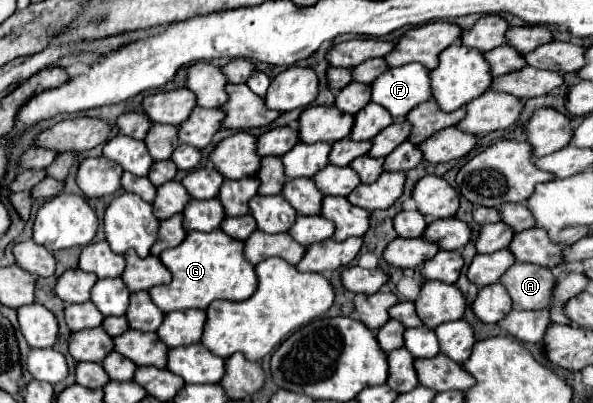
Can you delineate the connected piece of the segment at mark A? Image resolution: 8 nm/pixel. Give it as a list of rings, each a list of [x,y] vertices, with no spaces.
[[[514,262],[500,280],[512,298],[512,304],[524,310],[548,308],[554,302],[556,280],[548,268]]]

